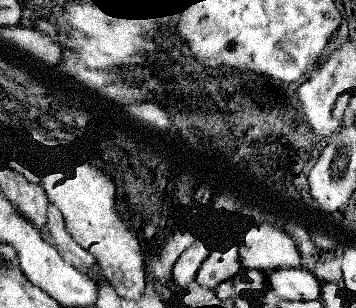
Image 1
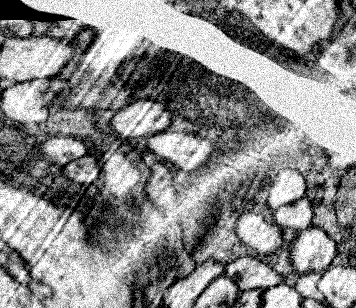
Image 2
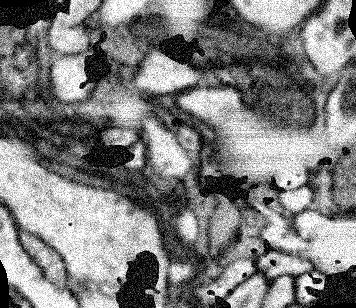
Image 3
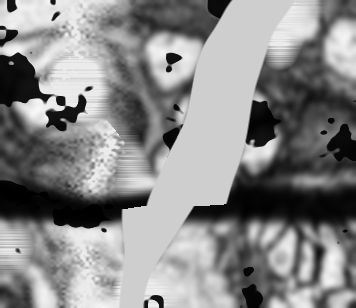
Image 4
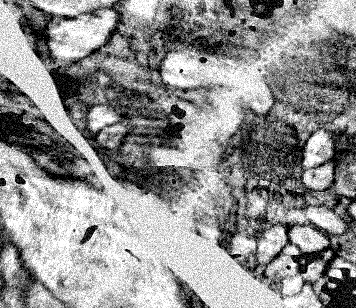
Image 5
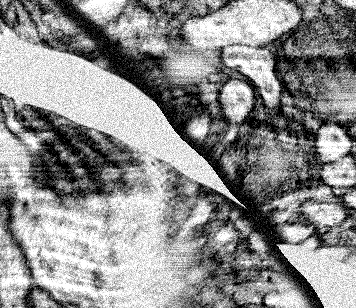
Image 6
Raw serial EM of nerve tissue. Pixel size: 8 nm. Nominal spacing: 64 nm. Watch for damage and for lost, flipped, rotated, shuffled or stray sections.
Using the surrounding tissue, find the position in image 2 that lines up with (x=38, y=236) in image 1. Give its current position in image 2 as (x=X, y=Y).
(x=10, y=277)

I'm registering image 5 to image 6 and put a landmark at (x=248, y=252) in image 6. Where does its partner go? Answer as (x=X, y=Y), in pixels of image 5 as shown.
(x=268, y=255)

